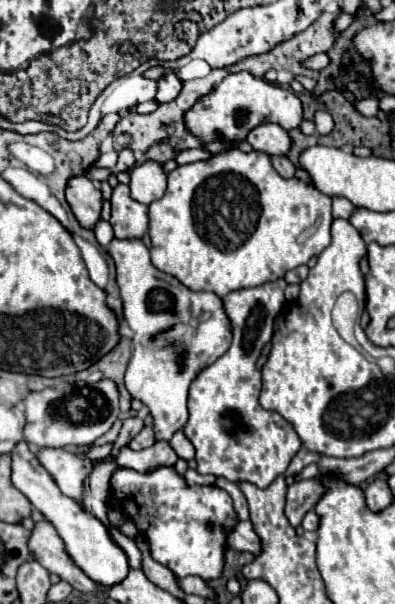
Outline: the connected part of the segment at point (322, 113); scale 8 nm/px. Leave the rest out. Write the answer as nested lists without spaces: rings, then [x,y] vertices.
[[[317,109],[315,111],[315,123],[317,123],[317,131],[321,135],[331,133],[331,129],[333,129],[333,119],[331,119],[331,115],[325,109]]]

